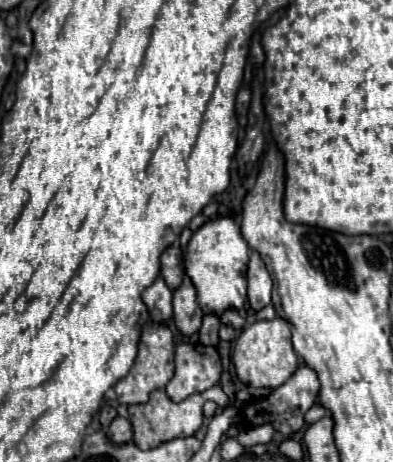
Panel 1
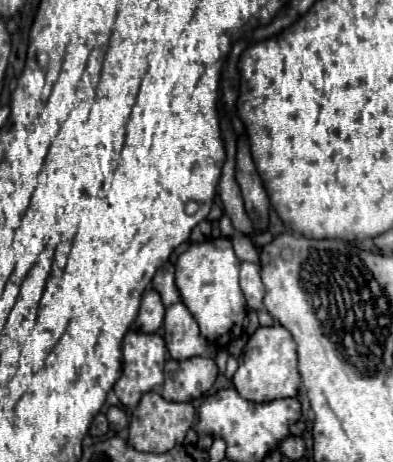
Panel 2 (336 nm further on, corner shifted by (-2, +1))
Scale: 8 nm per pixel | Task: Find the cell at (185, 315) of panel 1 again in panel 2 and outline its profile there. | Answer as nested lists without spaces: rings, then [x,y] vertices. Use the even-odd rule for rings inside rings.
[[[184,302],[166,308],[164,330],[164,340],[172,358],[194,358],[208,352],[208,340],[200,334],[200,328]]]

